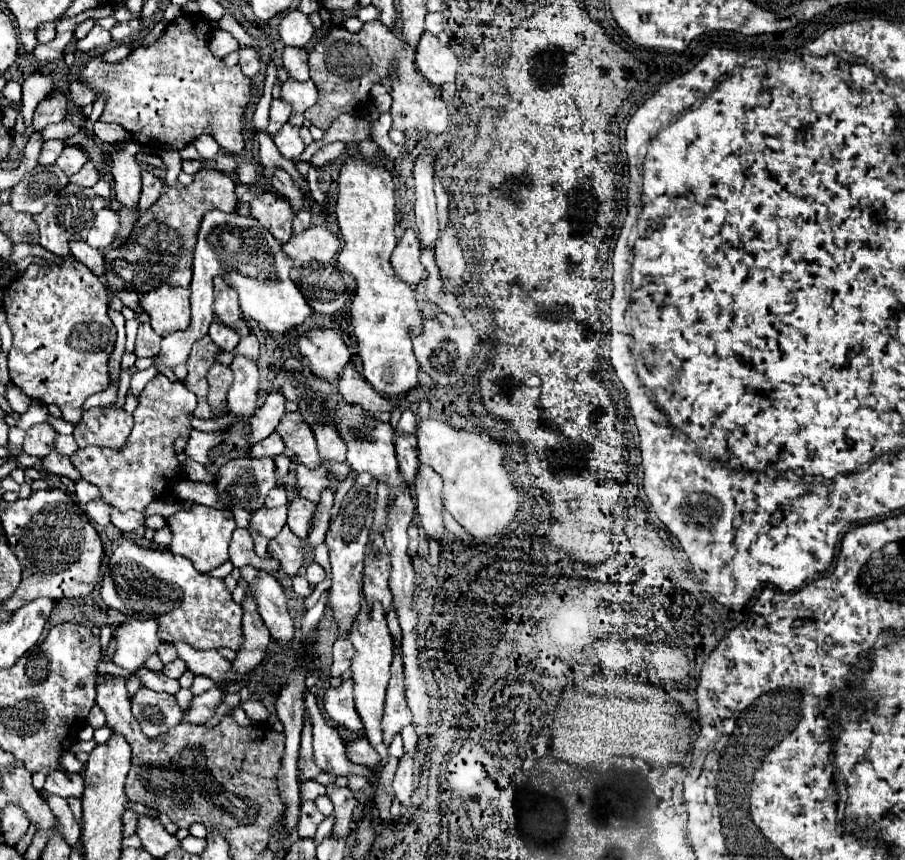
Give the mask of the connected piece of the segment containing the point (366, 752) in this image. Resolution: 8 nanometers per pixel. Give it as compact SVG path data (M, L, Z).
M354 738L352 742L348 742L346 754L348 754L350 762L360 764L360 766L372 768L378 764L378 752L374 752L374 748L370 746L370 742L366 738Z

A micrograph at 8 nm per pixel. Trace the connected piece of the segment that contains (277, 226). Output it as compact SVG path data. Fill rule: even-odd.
M258 194L252 200L252 216L282 244L290 240L292 236L292 220L294 220L294 210L286 198L280 198L278 194Z

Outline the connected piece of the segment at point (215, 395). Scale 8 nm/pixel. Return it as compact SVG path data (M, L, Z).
M214 364L208 372L208 382L210 382L210 404L214 406L214 410L222 410L224 400L226 400L226 392L232 384L232 370L224 364Z

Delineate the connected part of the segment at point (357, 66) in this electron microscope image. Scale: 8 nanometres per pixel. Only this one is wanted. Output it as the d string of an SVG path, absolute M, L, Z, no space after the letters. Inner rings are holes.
M368 22L360 32L348 34L342 26L332 26L328 34L314 44L308 58L310 78L318 88L318 102L306 110L306 120L320 130L328 130L332 122L346 112L362 112L370 100L370 90L374 84L390 78L392 82L392 128L402 132L416 132L422 138L426 134L444 134L448 130L448 106L428 88L428 80L417 72L415 50L407 46L398 37L382 28L380 22ZM396 64L396 68L394 68ZM396 70L396 74L392 74Z

